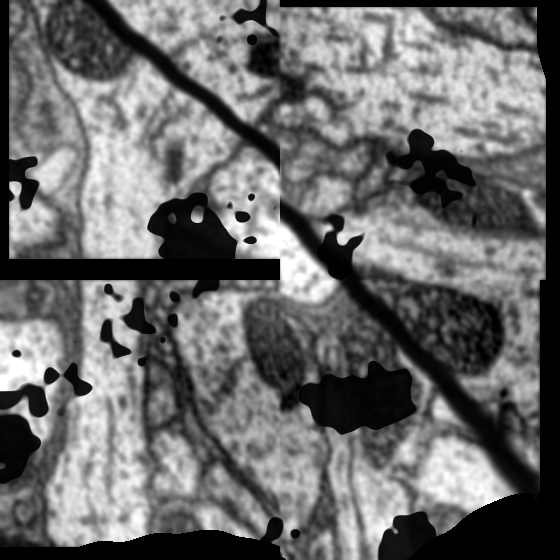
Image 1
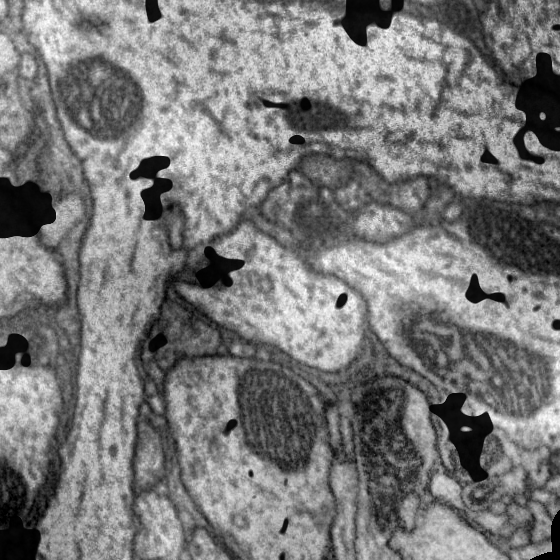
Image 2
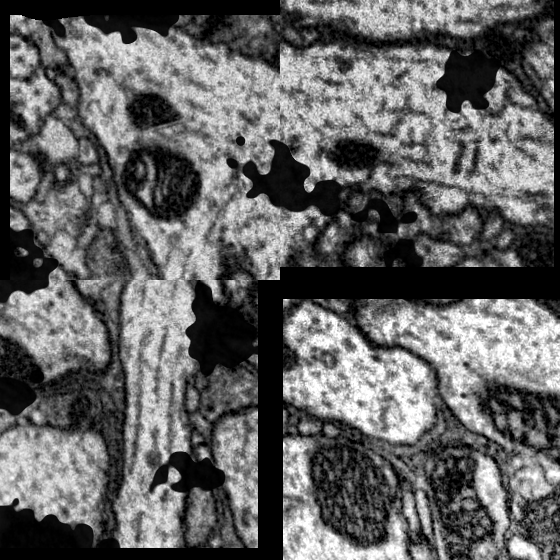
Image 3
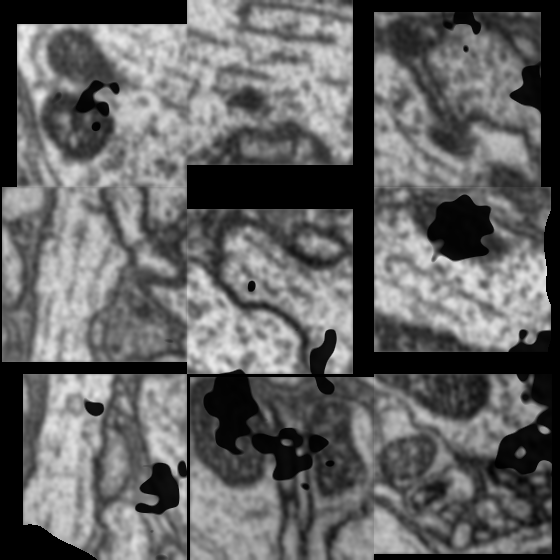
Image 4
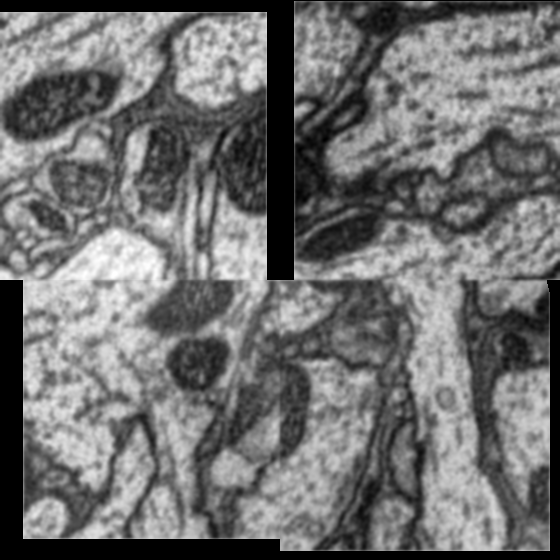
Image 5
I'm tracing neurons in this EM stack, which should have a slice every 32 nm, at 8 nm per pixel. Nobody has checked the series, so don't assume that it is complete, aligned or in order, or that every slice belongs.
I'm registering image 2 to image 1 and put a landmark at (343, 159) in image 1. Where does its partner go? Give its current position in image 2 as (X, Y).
(396, 192)

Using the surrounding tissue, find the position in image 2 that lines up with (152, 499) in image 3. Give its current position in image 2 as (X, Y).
(101, 445)

